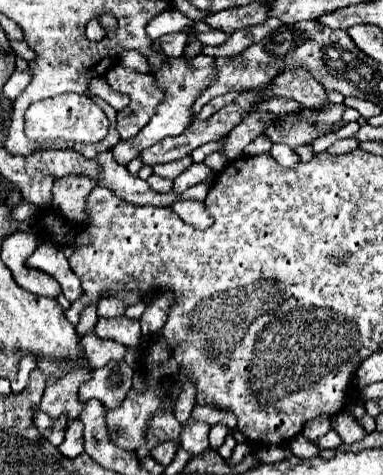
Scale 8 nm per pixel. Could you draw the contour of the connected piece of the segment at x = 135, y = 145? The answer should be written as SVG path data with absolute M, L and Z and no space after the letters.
M195 56L193 60L181 60L181 58L169 58L169 62L165 60L163 62L163 68L155 74L155 78L159 80L157 84L167 90L167 96L163 100L163 104L157 108L157 114L151 118L151 122L131 140L127 142L119 142L111 152L115 156L115 160L123 166L127 166L135 156L139 156L145 148L153 146L155 142L161 142L163 138L167 136L177 136L181 134L193 120L193 114L191 114L191 106L195 104L195 98L207 88L211 86L211 82L215 80L215 58L211 56Z

